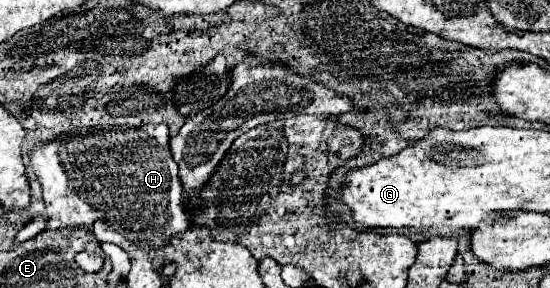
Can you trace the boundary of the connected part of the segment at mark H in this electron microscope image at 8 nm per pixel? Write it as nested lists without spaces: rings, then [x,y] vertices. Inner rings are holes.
[[[145,124],[137,128],[79,128],[55,138],[51,144],[33,148],[31,164],[41,184],[49,218],[59,220],[61,228],[89,228],[95,220],[105,220],[131,242],[139,242],[145,250],[161,248],[171,236],[187,232],[191,220],[183,208],[183,186],[177,176],[177,162],[173,160],[169,140],[167,124]]]

